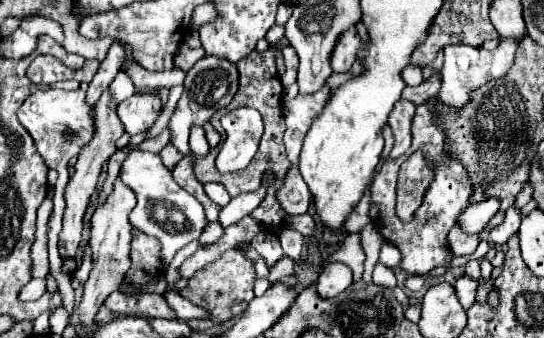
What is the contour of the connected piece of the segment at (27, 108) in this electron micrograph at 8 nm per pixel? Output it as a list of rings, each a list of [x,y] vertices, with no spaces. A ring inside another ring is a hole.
[[[62,89],[36,91],[18,109],[18,121],[22,121],[22,125],[32,135],[38,153],[42,155],[42,159],[46,161],[46,165],[50,169],[58,171],[58,183],[55,185],[54,196],[52,198],[52,217],[49,221],[48,259],[49,273],[58,284],[60,297],[62,297],[62,307],[68,311],[68,315],[74,313],[76,301],[74,301],[74,289],[72,289],[70,276],[62,273],[60,269],[62,259],[57,246],[58,234],[62,229],[62,218],[65,209],[64,191],[70,178],[67,171],[68,161],[72,159],[72,155],[80,155],[84,143],[88,143],[88,139],[92,139],[92,131],[94,131],[92,109],[94,109],[94,105],[90,105],[86,101],[86,93],[82,89],[76,89],[76,91],[62,91]]]

